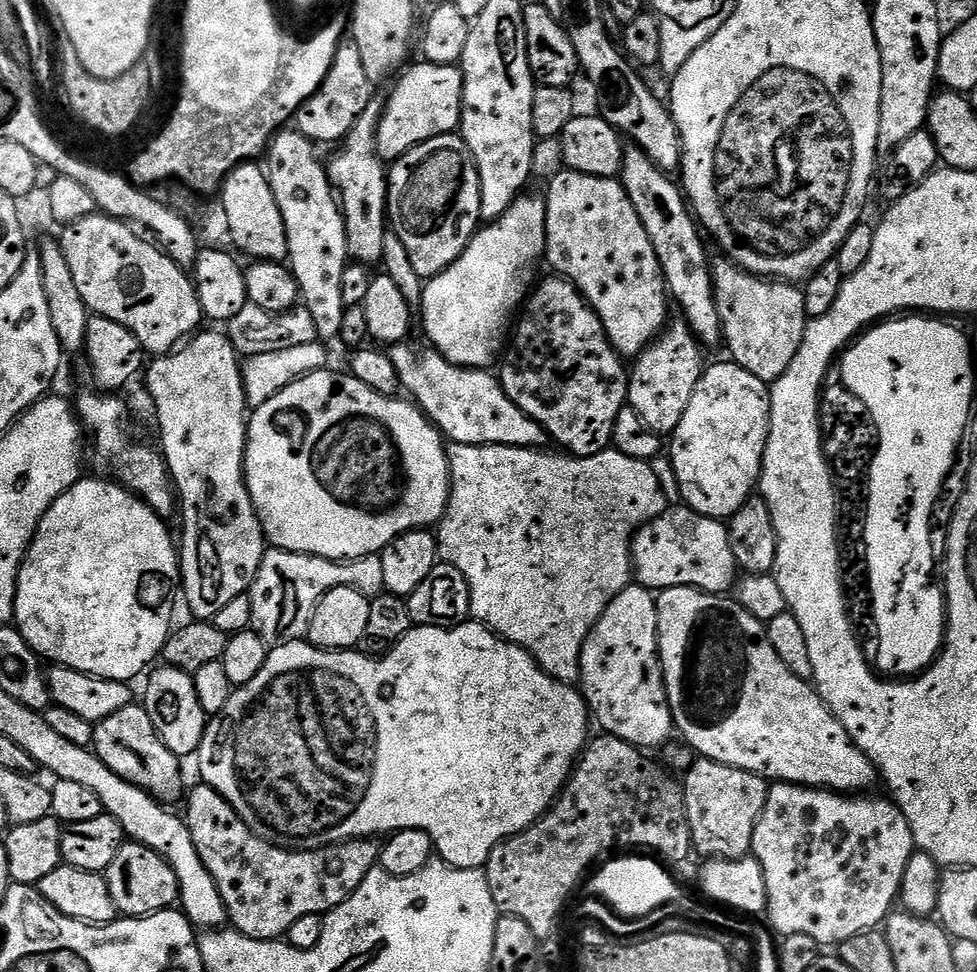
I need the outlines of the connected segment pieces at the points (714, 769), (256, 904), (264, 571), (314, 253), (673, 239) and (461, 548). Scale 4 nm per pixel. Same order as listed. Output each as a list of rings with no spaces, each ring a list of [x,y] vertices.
[[[703,758],[693,759],[682,778],[684,778],[684,780],[682,779],[682,787],[686,802],[686,818],[690,822],[695,851],[701,852],[704,858],[717,860],[741,860],[743,856],[749,855],[752,850],[754,826],[766,806],[769,781],[753,772],[738,770],[734,766],[726,766],[722,762]]]
[[[197,783],[197,788],[187,793],[188,812],[186,823],[190,830],[190,838],[194,840],[194,850],[198,850],[198,858],[202,858],[202,866],[210,872],[210,878],[218,886],[218,894],[228,912],[228,920],[235,931],[255,940],[279,940],[287,937],[290,926],[298,922],[298,918],[306,918],[306,914],[319,916],[337,908],[377,867],[380,859],[380,844],[375,839],[348,840],[345,844],[332,844],[329,848],[319,848],[313,852],[289,852],[279,848],[252,832],[252,824],[232,809],[230,802],[222,798],[222,794],[214,791],[209,784]]]
[[[269,547],[250,589],[251,631],[258,633],[269,646],[303,641],[308,635],[310,618],[314,618],[314,610],[325,594],[335,588],[353,588],[369,598],[379,596],[384,592],[382,577],[382,558],[379,554],[337,562],[321,556],[308,556],[304,552]]]
[[[281,130],[272,137],[266,149],[268,164],[266,171],[270,190],[274,190],[274,198],[278,202],[278,210],[282,210],[282,222],[286,226],[286,242],[288,243],[287,265],[292,269],[294,278],[300,287],[302,306],[310,312],[317,330],[317,341],[334,342],[340,340],[342,330],[342,314],[345,306],[342,302],[342,274],[350,263],[348,243],[346,242],[346,226],[344,215],[340,213],[338,197],[328,180],[327,167],[316,157],[316,144],[307,140],[298,130]]]
[[[635,146],[625,147],[624,162],[620,167],[618,177],[621,184],[624,185],[626,194],[638,210],[638,218],[642,218],[642,226],[646,226],[646,234],[650,234],[650,246],[654,246],[654,254],[660,263],[660,269],[664,275],[664,282],[668,286],[668,295],[673,301],[680,303],[679,315],[685,324],[700,341],[705,349],[711,350],[717,343],[718,345],[724,339],[722,322],[718,318],[718,306],[714,302],[714,286],[712,285],[712,266],[710,255],[704,249],[705,237],[686,203],[686,197],[682,191],[681,185],[672,181],[673,177],[669,173],[663,172],[652,161],[644,151]]]
[[[449,443],[447,450],[450,491],[444,517],[440,519],[436,532],[436,542],[440,545],[440,560],[462,570],[470,586],[471,619],[485,624],[501,640],[508,640],[518,645],[519,648],[524,648],[536,659],[538,667],[546,674],[553,676],[555,680],[559,680],[562,684],[575,685],[580,679],[582,646],[590,630],[596,625],[598,618],[602,618],[606,606],[610,606],[612,599],[623,588],[633,583],[632,537],[642,525],[650,524],[670,506],[670,501],[662,494],[662,486],[658,486],[658,478],[654,478],[651,463],[646,460],[626,458],[626,454],[617,452],[611,446],[593,456],[581,457],[571,454],[555,456],[554,453],[548,452],[549,450],[515,448],[514,446],[466,446]]]

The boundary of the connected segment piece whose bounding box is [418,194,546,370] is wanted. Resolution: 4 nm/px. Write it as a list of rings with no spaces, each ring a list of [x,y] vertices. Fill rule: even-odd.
[[[521,194],[510,210],[506,210],[506,214],[485,223],[472,237],[462,255],[424,285],[424,296],[418,305],[419,319],[420,316],[424,319],[424,332],[432,343],[429,345],[452,364],[463,368],[491,369],[491,364],[495,365],[505,351],[510,336],[508,319],[517,315],[518,309],[525,303],[526,294],[531,293],[534,287],[536,263],[545,259],[546,206],[543,195],[528,195]]]

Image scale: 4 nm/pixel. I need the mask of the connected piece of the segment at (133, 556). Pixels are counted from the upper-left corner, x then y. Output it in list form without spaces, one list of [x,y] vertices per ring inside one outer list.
[[[81,478],[76,485],[68,488],[52,503],[50,510],[42,518],[42,522],[36,527],[36,537],[32,540],[24,560],[20,564],[20,573],[16,579],[16,610],[14,613],[15,627],[20,629],[22,638],[32,647],[32,651],[40,657],[41,661],[52,666],[78,670],[87,676],[97,676],[103,680],[122,680],[132,682],[132,679],[151,662],[159,657],[164,650],[172,624],[172,595],[177,595],[180,578],[180,558],[178,544],[168,533],[165,521],[153,508],[143,504],[132,492],[107,478]]]

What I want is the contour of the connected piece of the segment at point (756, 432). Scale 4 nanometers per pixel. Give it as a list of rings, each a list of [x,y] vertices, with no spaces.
[[[725,362],[725,364],[716,364],[705,367],[702,378],[698,382],[698,386],[694,390],[694,398],[690,398],[690,406],[686,406],[686,414],[682,414],[682,422],[678,422],[678,426],[670,433],[672,440],[672,452],[670,451],[670,459],[674,466],[674,474],[678,474],[678,486],[680,487],[680,500],[687,507],[693,508],[698,514],[709,516],[715,520],[727,521],[729,516],[736,513],[745,502],[753,499],[754,493],[757,491],[760,483],[760,468],[764,465],[764,451],[766,450],[766,442],[770,434],[770,406],[772,405],[772,393],[769,385],[763,384],[758,378],[754,378],[754,374],[750,374],[750,370],[742,370],[742,366]]]

